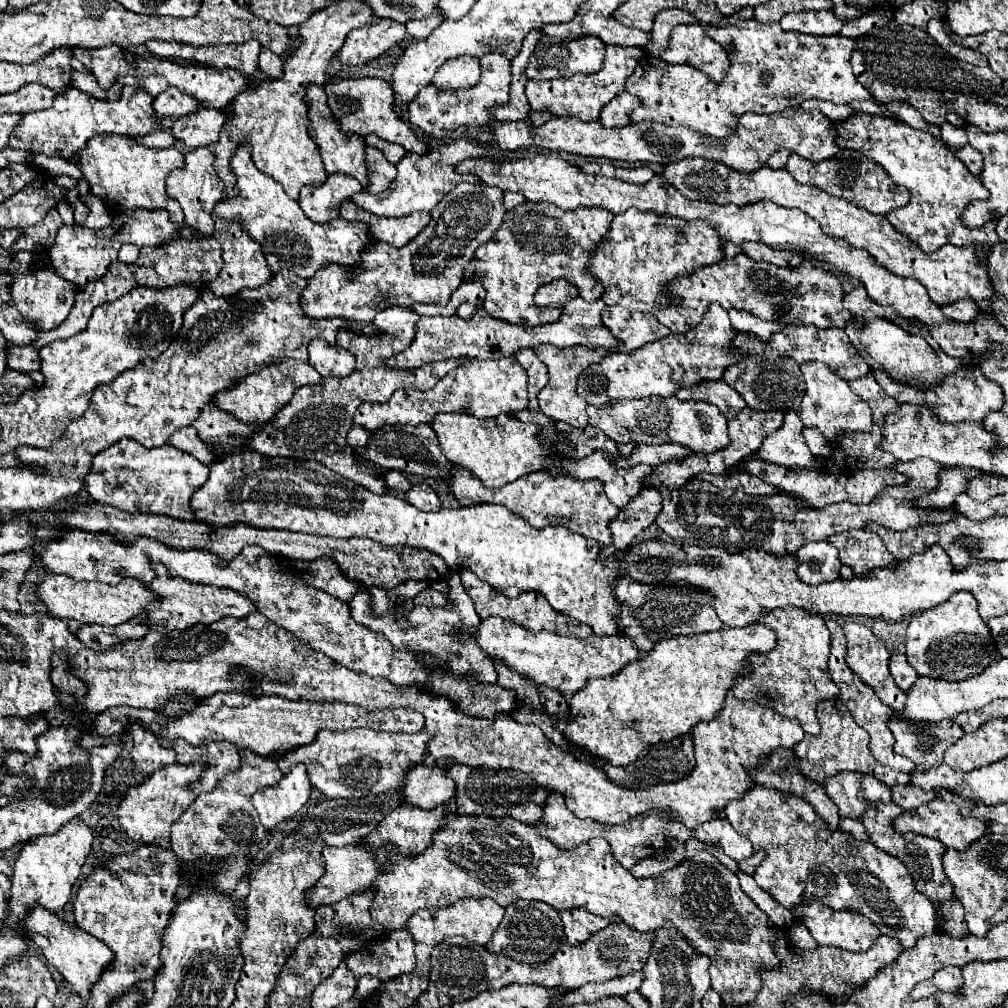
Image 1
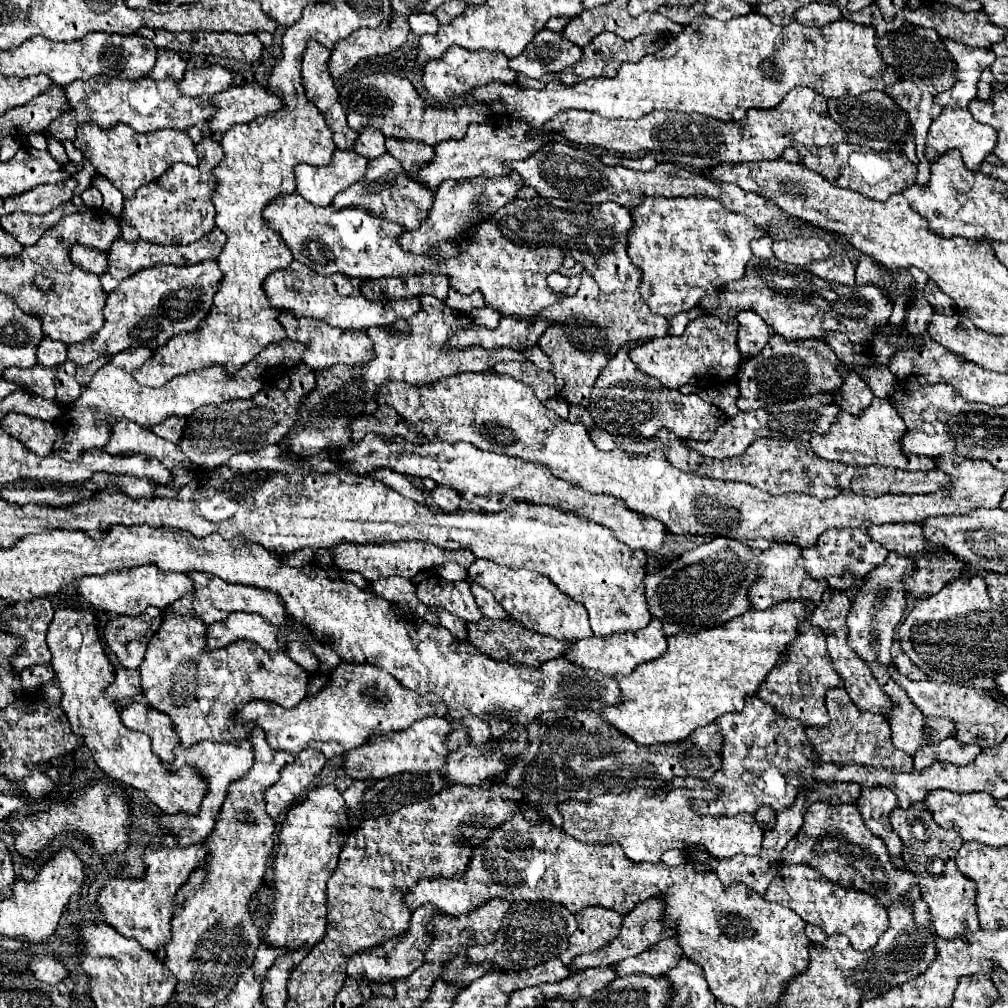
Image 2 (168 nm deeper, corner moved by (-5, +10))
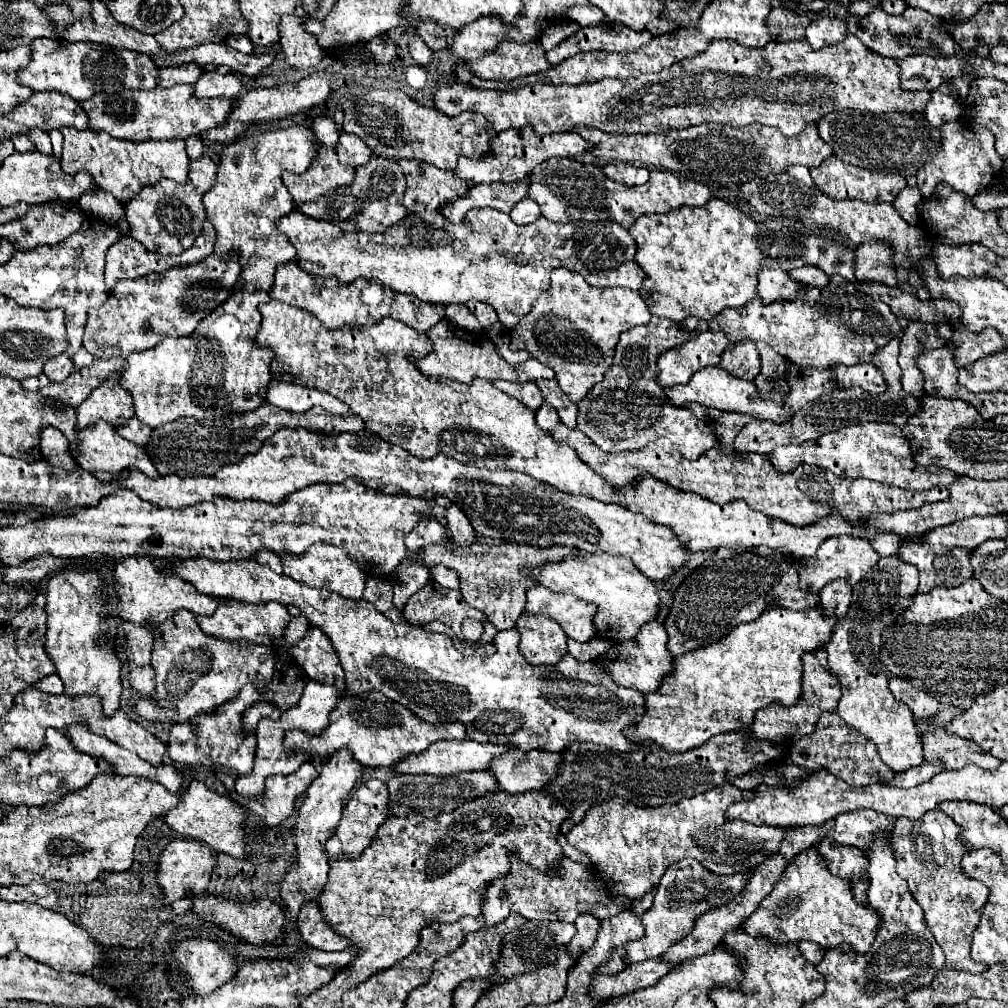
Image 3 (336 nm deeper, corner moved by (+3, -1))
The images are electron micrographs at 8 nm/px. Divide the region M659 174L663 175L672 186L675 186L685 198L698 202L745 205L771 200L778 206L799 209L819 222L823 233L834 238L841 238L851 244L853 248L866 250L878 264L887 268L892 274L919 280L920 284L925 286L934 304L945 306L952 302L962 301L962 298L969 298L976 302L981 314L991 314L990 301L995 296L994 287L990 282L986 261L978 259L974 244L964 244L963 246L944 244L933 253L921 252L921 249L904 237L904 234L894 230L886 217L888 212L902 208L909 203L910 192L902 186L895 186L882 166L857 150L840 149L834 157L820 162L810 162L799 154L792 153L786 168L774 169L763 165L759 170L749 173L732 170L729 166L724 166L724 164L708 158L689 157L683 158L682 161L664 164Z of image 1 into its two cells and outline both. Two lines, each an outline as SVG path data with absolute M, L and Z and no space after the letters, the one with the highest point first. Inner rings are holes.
M840 149L834 157L820 162L810 162L799 154L792 153L786 169L798 184L813 185L831 196L844 198L871 214L886 216L888 212L902 208L909 203L910 192L902 186L895 186L882 166L857 150Z
M689 157L664 164L659 174L685 198L698 202L745 205L771 200L778 206L799 209L819 222L823 233L841 238L853 248L866 250L878 264L892 274L919 280L934 304L945 306L962 301L962 298L969 298L976 302L981 314L991 314L990 301L995 296L994 287L990 282L986 261L978 259L974 244L944 244L933 253L923 253L918 246L904 237L904 234L894 230L886 216L871 214L848 200L831 196L813 185L798 184L786 168L774 169L763 165L755 172L738 172L708 158Z

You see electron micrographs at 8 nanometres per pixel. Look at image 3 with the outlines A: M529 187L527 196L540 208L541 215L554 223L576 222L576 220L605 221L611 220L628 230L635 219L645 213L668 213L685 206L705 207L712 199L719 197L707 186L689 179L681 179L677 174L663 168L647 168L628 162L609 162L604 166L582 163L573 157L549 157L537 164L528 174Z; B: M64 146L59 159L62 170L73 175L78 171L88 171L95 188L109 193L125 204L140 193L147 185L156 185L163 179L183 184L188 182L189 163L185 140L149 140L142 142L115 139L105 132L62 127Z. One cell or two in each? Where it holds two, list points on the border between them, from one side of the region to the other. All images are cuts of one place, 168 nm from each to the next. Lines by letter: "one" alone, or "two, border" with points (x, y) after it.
A: two, border (602, 166), (602, 171), (607, 176), (627, 185), (643, 183), (650, 169)
B: one

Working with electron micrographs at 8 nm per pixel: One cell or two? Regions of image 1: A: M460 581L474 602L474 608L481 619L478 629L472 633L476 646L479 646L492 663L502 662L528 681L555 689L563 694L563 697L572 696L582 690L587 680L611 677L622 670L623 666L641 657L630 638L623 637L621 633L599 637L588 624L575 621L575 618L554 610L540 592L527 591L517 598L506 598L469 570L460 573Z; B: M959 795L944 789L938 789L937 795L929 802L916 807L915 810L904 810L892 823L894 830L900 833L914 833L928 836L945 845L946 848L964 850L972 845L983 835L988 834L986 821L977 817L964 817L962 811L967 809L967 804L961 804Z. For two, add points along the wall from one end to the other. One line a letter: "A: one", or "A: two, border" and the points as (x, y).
A: two, border (481, 620), (486, 616), (497, 616), (534, 632), (545, 630), (582, 638), (593, 633)
B: one

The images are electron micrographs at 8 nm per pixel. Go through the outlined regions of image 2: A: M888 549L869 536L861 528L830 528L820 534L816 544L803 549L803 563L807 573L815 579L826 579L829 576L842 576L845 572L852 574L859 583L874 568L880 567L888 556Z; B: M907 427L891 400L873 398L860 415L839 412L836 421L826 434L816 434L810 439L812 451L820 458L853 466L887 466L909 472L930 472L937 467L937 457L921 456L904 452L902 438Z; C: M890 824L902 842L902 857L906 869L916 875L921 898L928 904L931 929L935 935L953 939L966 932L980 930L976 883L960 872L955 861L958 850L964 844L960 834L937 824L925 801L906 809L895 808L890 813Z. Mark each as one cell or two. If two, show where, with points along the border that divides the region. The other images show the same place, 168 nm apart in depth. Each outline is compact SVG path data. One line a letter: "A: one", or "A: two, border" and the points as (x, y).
A: one
B: one
C: one

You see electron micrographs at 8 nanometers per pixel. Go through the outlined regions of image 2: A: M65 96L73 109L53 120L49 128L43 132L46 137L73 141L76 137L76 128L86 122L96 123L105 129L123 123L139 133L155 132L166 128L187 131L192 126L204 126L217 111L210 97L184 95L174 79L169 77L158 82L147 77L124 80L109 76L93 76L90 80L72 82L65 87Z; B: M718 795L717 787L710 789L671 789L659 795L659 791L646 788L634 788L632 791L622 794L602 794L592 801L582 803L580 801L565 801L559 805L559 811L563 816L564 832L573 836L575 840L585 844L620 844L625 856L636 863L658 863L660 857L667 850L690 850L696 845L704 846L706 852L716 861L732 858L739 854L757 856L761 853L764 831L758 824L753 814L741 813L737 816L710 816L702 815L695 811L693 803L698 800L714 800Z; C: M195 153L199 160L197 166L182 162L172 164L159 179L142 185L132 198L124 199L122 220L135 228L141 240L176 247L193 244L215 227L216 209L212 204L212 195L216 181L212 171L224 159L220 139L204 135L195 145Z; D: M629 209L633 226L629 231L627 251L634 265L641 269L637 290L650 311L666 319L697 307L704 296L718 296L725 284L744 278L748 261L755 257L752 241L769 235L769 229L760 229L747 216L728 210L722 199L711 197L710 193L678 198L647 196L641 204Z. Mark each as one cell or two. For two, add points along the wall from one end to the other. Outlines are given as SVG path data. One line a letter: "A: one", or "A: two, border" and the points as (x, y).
A: one
B: one
C: one
D: one

